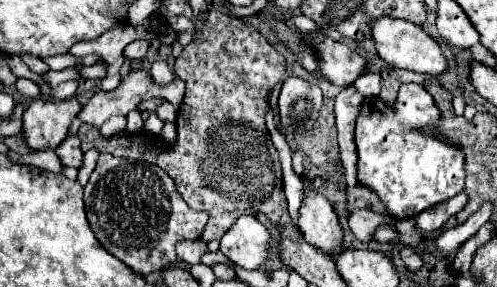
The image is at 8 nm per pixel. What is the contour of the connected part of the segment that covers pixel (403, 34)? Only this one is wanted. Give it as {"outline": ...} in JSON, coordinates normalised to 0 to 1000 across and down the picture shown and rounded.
{"outline":[[[765,59],[765,66],[748,73],[748,129],[753,129],[761,192],[789,233],[825,240],[825,247],[841,247],[841,254],[865,254],[865,261],[885,261],[885,254],[901,247],[901,233],[905,233],[885,157],[849,94],[841,94],[817,66]]]}

